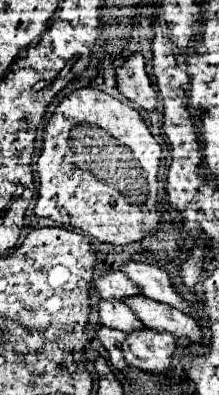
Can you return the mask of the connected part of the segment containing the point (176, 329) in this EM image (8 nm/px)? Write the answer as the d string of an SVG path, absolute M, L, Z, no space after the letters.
M138 295L138 299L124 299L130 309L138 315L138 319L156 331L168 331L176 337L188 337L190 341L198 343L202 341L202 331L198 323L188 317L186 313L170 307L168 303L160 303L154 299L148 299L146 295Z

